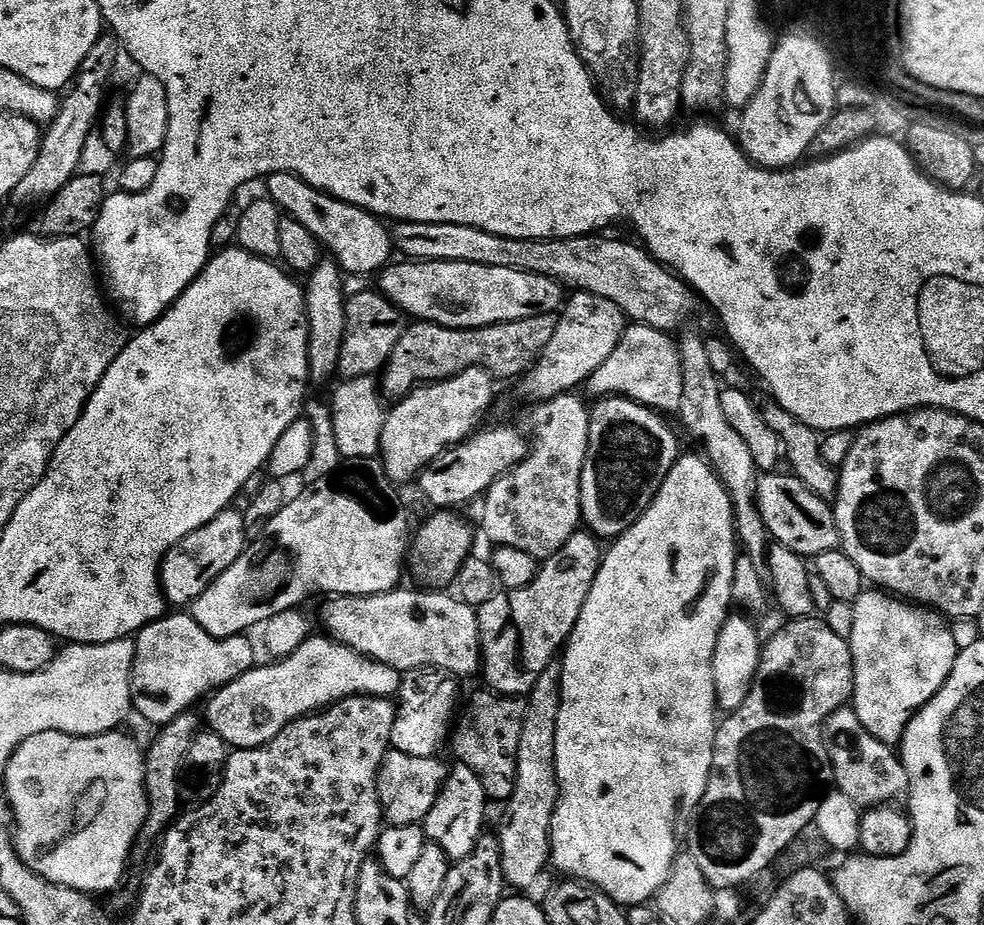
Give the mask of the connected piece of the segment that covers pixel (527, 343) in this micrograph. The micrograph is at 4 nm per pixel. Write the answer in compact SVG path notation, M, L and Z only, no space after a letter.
M538 314L534 318L485 328L447 328L423 322L409 323L398 346L394 346L394 354L390 354L388 363L382 369L379 387L388 400L390 398L392 402L399 402L415 388L435 384L437 380L449 380L452 376L462 374L467 368L487 368L497 377L523 377L544 355L546 346L550 346L559 321L559 315Z

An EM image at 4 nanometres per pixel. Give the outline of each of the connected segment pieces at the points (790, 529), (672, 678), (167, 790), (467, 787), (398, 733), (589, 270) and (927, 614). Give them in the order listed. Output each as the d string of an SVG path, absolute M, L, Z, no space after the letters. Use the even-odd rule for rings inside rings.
M779 471L770 472L756 481L756 505L771 539L805 558L815 558L840 548L840 530L833 505L814 494L814 490L794 474L780 475Z
M688 454L681 455L676 465L670 470L666 482L662 482L660 492L654 498L654 502L642 514L642 518L638 518L638 522L634 522L634 526L630 526L630 530L623 532L609 548L612 549L610 549L609 552L607 549L607 551L603 553L600 561L600 569L594 578L594 586L590 586L590 594L586 598L586 606L582 606L582 614L578 614L578 622L574 626L574 630L570 634L567 644L565 644L562 649L562 663L560 664L562 702L558 710L558 734L556 735L556 777L560 783L560 797L556 803L554 818L552 819L551 863L558 871L564 872L560 874L563 874L565 877L573 880L582 880L586 884L593 884L594 887L601 888L611 900L615 900L616 903L621 906L644 906L651 901L648 900L651 896L652 899L659 897L660 892L664 889L664 883L670 878L672 867L676 862L677 856L679 856L682 851L680 835L683 834L684 827L687 826L688 819L692 816L692 811L695 813L697 809L699 809L702 798L708 789L710 778L712 777L714 742L716 741L716 729L718 727L718 715L716 716L716 712L718 713L716 683L714 682L712 663L714 662L714 650L718 646L718 634L734 608L732 591L734 590L735 560L738 555L738 537L736 534L736 515L732 512L732 500L728 497L728 492L724 488L723 482L720 481L720 477L713 472L712 466L708 463L707 459L700 454L697 454L697 456L688 456Z
M195 711L183 712L175 716L169 724L163 725L156 736L156 741L146 748L146 778L144 783L148 785L148 820L144 823L142 831L143 839L155 841L163 837L169 824L173 823L177 815L176 803L180 800L180 788L176 783L180 780L184 768L188 764L190 746L194 746L196 736L202 731L201 717ZM176 812L176 813L175 813ZM173 815L173 816L172 816ZM156 836L156 837L155 837Z
M457 763L455 767L456 769L453 767L448 779L444 781L444 788L438 794L430 814L422 821L427 839L442 846L449 861L452 862L466 859L480 843L480 837L486 832L484 815L490 807L488 795L478 774L474 774L474 770L470 770L462 763Z
M420 668L405 673L398 693L398 709L394 730L393 749L411 757L436 756L442 744L447 743L456 716L459 684L447 673L432 668Z
M400 222L394 228L394 244L399 255L401 252L404 255L401 257L408 260L474 262L478 266L503 266L506 270L542 274L569 289L598 294L598 298L610 298L610 302L614 302L629 321L654 326L654 330L669 334L685 330L708 334L718 324L717 317L704 299L675 271L665 268L647 248L639 243L611 240L608 234L575 236L565 240L519 240L486 234L486 230L478 230L474 226Z
M865 590L854 602L854 634L851 638L854 690L851 707L855 708L862 726L882 742L893 746L904 739L908 723L920 709L926 707L948 680L956 667L958 643L956 636L944 624L939 612L909 602L883 590Z

